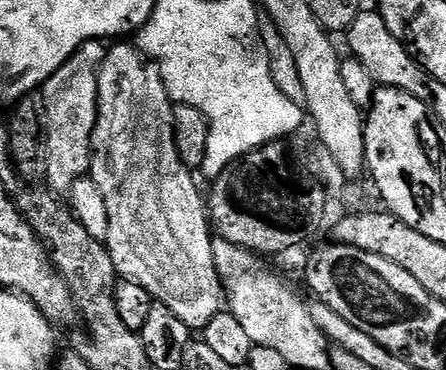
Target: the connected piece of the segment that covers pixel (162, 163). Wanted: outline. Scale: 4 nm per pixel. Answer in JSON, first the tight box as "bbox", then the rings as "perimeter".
{"bbox":[88,44,224,332],"perimeter":[[[114,44],[107,49],[102,66],[98,69],[98,119],[92,136],[92,144],[90,145],[91,156],[88,171],[89,178],[95,182],[96,188],[104,196],[104,205],[107,208],[107,236],[104,245],[112,256],[112,264],[119,279],[132,284],[140,284],[140,288],[144,288],[149,292],[150,297],[154,299],[157,305],[172,308],[172,312],[176,312],[176,316],[180,316],[180,320],[184,320],[184,324],[190,327],[191,331],[201,332],[206,329],[208,320],[212,320],[212,316],[223,313],[224,310],[224,291],[222,281],[218,279],[216,264],[214,263],[214,243],[212,241],[212,227],[208,217],[208,206],[204,201],[203,191],[201,194],[198,191],[197,184],[194,183],[195,175],[182,163],[180,154],[176,152],[176,140],[174,139],[175,103],[171,102],[168,92],[164,88],[164,80],[160,80],[158,63],[151,62],[138,49],[137,45],[118,45],[122,44]]]}

